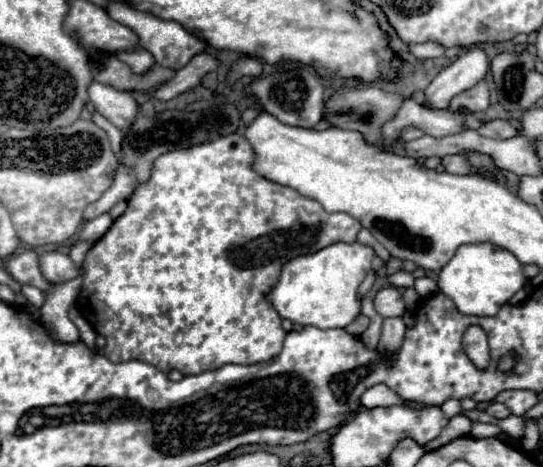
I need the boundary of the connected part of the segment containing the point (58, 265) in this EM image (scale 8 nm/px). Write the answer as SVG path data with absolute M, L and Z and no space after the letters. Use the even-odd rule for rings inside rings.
M49 251L39 255L39 269L43 277L51 283L65 283L77 275L81 275L79 269L75 269L69 255L63 255L59 251Z

